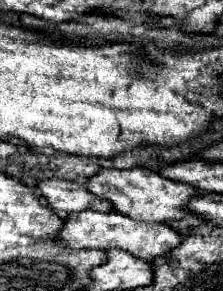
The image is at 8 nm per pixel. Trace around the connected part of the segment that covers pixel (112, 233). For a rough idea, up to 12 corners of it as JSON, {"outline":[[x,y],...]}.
{"outline":[[118,211],[68,215],[74,249],[126,249],[156,259],[182,243],[166,223]]}

